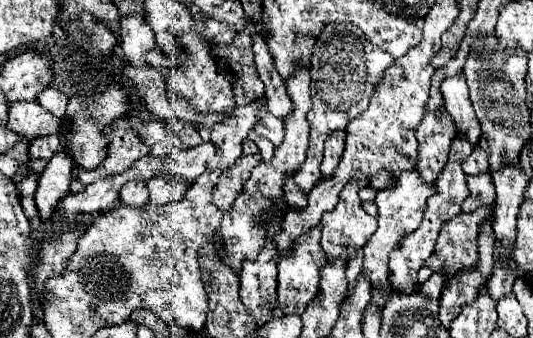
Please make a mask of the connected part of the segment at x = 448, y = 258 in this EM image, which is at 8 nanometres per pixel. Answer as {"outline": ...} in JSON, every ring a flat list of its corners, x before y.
{"outline":[[480,207,474,213,460,213,454,219,450,219,442,227,434,253,430,255,430,259,426,259,424,267,428,267,432,273,442,273,446,281,454,275,462,275,462,271,474,269,478,263,478,227,482,225,482,219,486,219,486,215,494,215,492,207]]}

